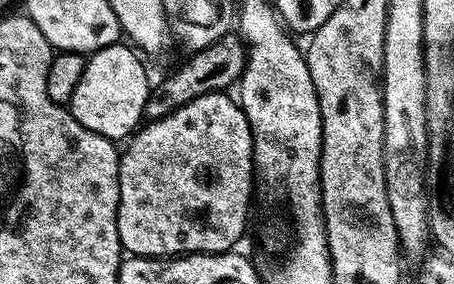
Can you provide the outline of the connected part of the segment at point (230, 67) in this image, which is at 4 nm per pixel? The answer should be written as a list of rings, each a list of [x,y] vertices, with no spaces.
[[[229,35],[210,43],[205,49],[195,50],[185,65],[174,70],[169,77],[164,77],[160,82],[153,84],[148,90],[144,115],[148,121],[157,121],[174,111],[178,111],[186,103],[198,99],[207,93],[228,91],[239,82],[244,74],[246,60],[246,47],[239,36]]]

